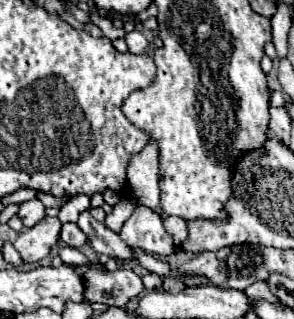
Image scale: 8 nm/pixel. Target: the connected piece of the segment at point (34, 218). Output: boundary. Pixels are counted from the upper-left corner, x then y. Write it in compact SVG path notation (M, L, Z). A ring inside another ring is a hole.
M34 198L34 200L28 200L28 202L22 202L20 204L18 216L22 218L24 226L30 228L30 226L38 224L46 216L46 208L44 208L44 204L38 198Z

